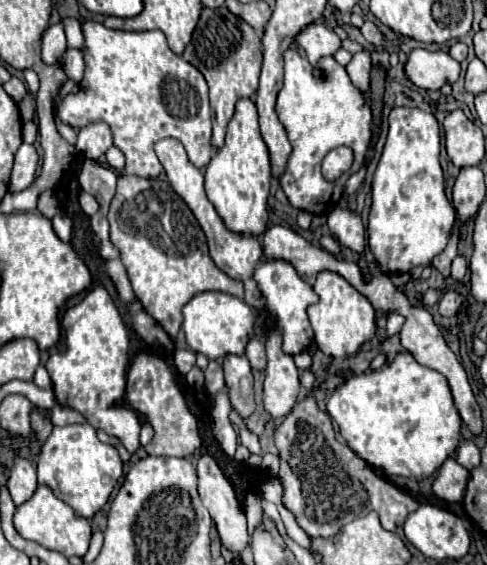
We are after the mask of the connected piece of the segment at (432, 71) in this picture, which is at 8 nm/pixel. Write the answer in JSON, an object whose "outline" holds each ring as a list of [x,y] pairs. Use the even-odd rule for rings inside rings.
{"outline":[[[415,48],[405,62],[407,78],[423,90],[439,90],[443,84],[455,84],[461,66],[447,52],[429,52]]]}

